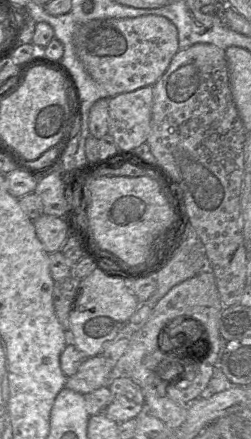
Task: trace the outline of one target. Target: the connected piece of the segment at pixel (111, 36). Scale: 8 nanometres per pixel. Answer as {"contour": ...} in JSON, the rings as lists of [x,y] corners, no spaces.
{"contour":[[[164,16],[97,19],[76,28],[75,51],[87,72],[103,91],[103,98],[112,98],[121,93],[153,86],[166,72],[179,50],[177,28]]]}

